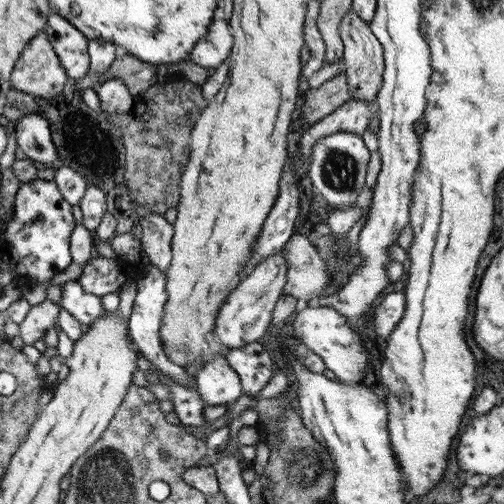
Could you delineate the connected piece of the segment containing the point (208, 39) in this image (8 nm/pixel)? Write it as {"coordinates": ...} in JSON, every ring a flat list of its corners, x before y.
{"coordinates":[[212,19,205,37,189,52,193,64,207,70,215,70,228,57,233,40,225,19]]}

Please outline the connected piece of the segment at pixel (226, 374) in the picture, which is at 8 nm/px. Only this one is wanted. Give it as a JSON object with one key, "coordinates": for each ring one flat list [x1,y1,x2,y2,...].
{"coordinates":[[225,352,217,353,194,377,196,391,205,405,233,403,242,395,238,374,229,366]]}

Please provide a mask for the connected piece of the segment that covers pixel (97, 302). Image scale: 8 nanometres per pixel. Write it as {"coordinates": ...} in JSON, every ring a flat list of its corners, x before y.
{"coordinates":[[77,279,64,282,60,287,59,308,65,309,75,320,79,321,84,330,99,317,103,317,106,311,101,308,101,297,83,292]]}

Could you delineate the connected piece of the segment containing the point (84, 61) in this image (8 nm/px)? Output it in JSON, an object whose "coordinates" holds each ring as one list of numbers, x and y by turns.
{"coordinates":[[55,12,47,17,44,31,65,75,78,79,89,69,88,39]]}

